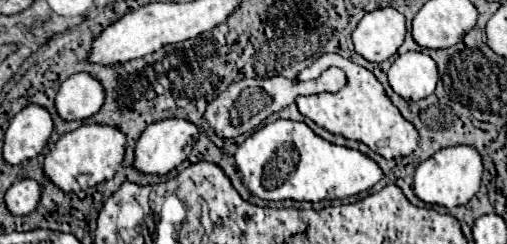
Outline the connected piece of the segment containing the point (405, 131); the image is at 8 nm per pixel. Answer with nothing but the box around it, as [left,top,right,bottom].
[295,54,417,160]

